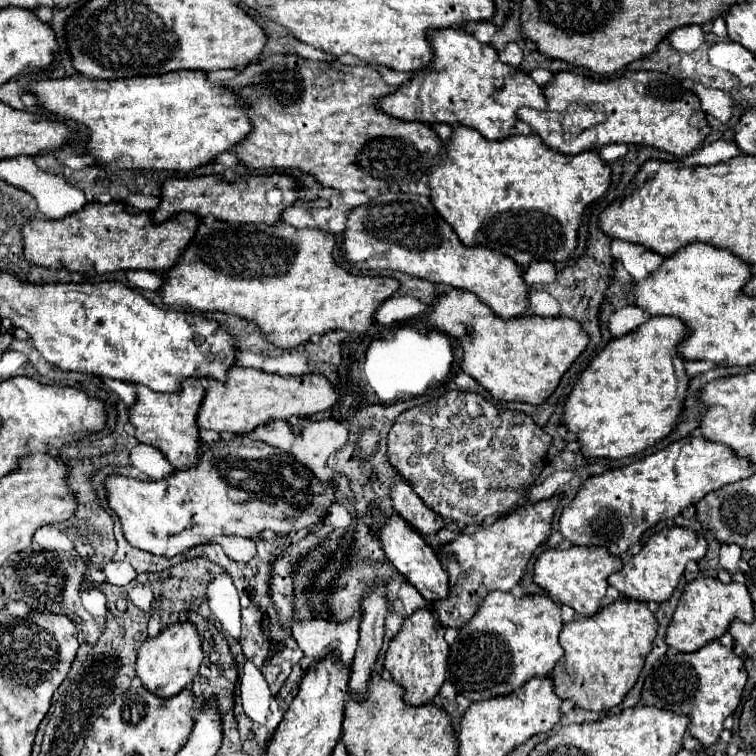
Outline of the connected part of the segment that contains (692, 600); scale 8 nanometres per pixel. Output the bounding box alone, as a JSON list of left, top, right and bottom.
[666,578,754,652]

